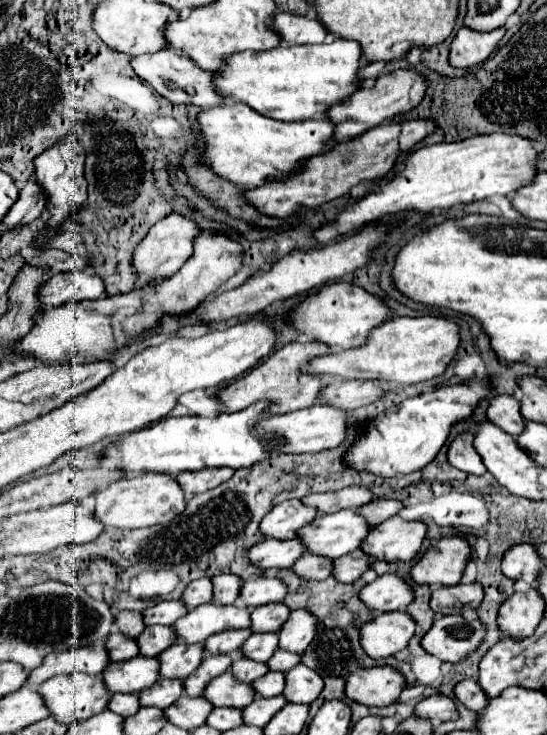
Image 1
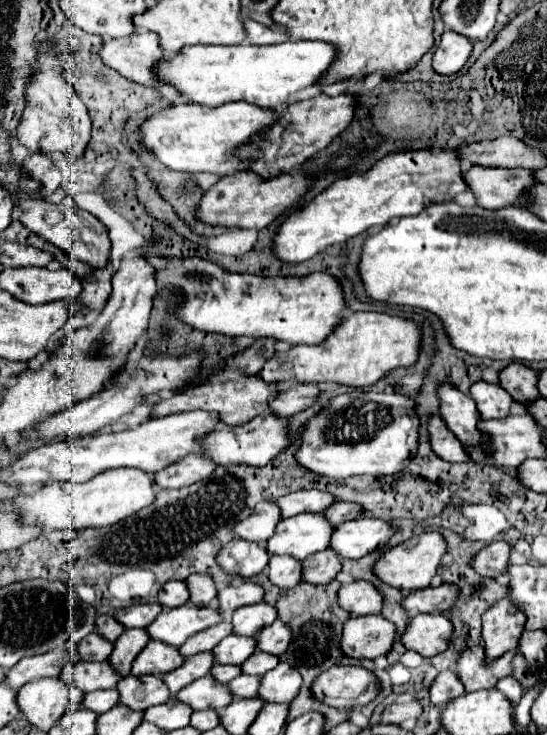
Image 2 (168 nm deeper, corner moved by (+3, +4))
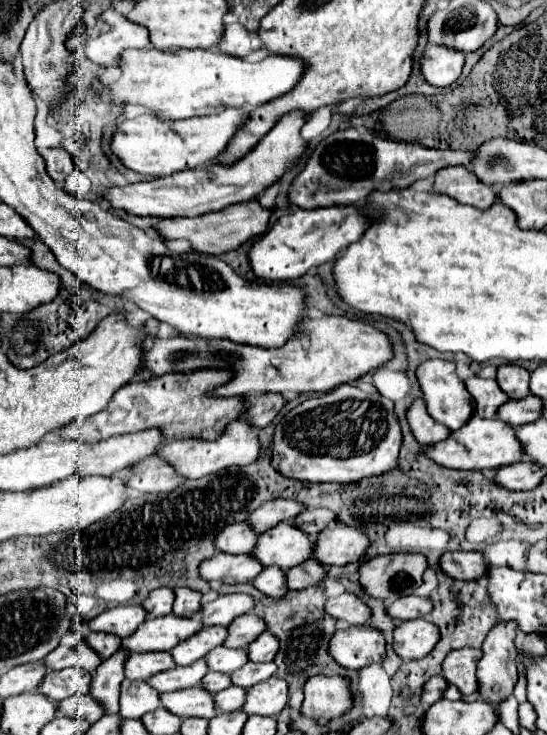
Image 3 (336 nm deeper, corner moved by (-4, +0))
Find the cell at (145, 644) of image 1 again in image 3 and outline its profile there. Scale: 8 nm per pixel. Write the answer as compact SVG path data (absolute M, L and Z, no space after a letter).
M119 649L113 657L103 661L93 673L93 679L89 685L89 695L97 703L103 705L107 715L119 713L119 687L121 687L121 681L125 679L123 663L125 663L127 655L129 653Z

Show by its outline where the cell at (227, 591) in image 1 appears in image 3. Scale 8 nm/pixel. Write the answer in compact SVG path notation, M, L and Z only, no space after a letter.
M173 589L173 615L177 617L193 617L201 609L201 593L193 589Z

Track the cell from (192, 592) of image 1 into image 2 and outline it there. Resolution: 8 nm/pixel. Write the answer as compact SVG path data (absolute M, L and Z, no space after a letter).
M168 581L158 593L158 603L164 607L180 607L190 601L190 591L186 581Z

